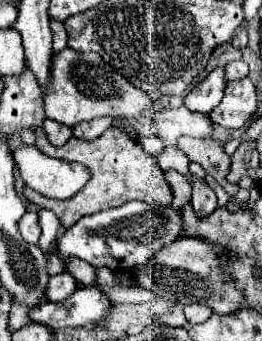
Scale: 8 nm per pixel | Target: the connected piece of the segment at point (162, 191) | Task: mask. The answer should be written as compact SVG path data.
M34 128L34 134L38 138L36 148L42 154L52 156L52 158L60 158L60 160L68 160L68 162L82 162L84 166L88 166L92 170L90 182L74 198L70 198L66 202L42 198L40 194L34 194L34 190L24 188L24 196L30 202L38 204L40 208L52 210L60 218L64 228L70 228L72 224L76 224L86 214L96 214L100 210L118 208L118 206L122 206L130 200L144 200L144 202L150 202L150 206L154 206L156 192L158 192L158 206L168 206L172 202L172 188L166 182L158 160L154 156L150 156L140 142L132 140L128 134L124 134L116 128L108 128L94 142L80 140L80 138L70 138L62 148L50 146L50 142L46 142L46 134L42 134L40 128Z

